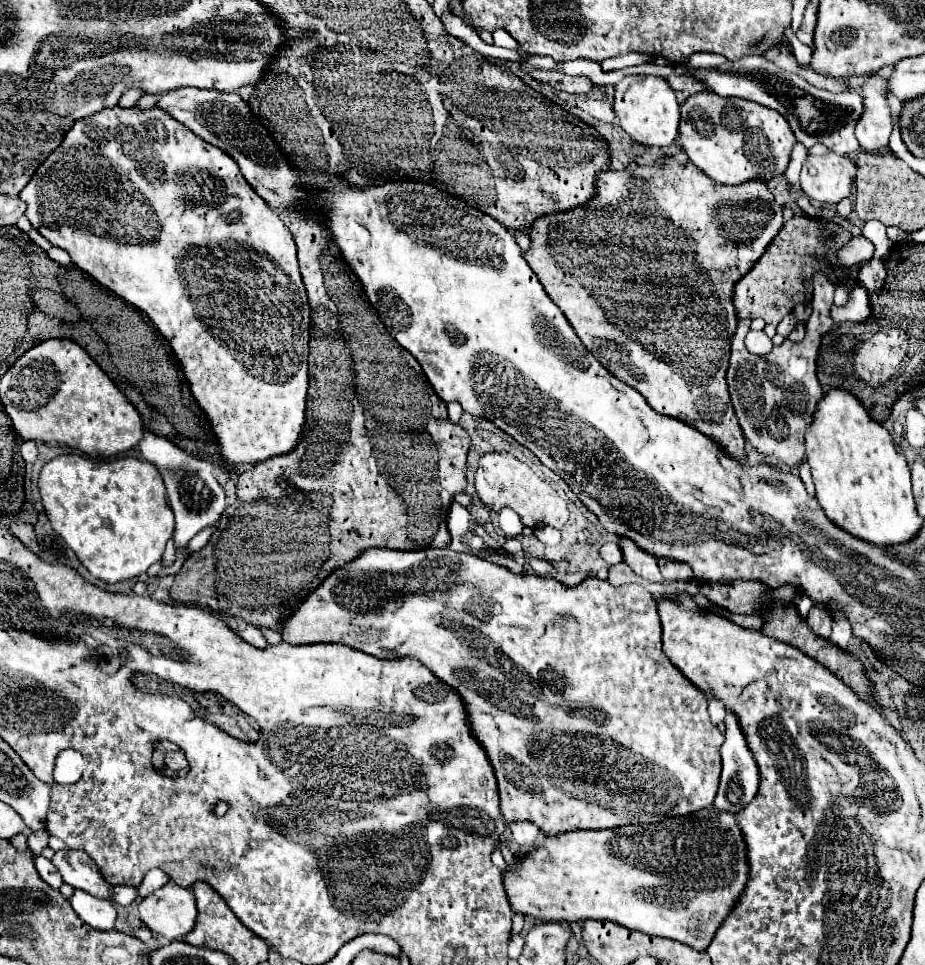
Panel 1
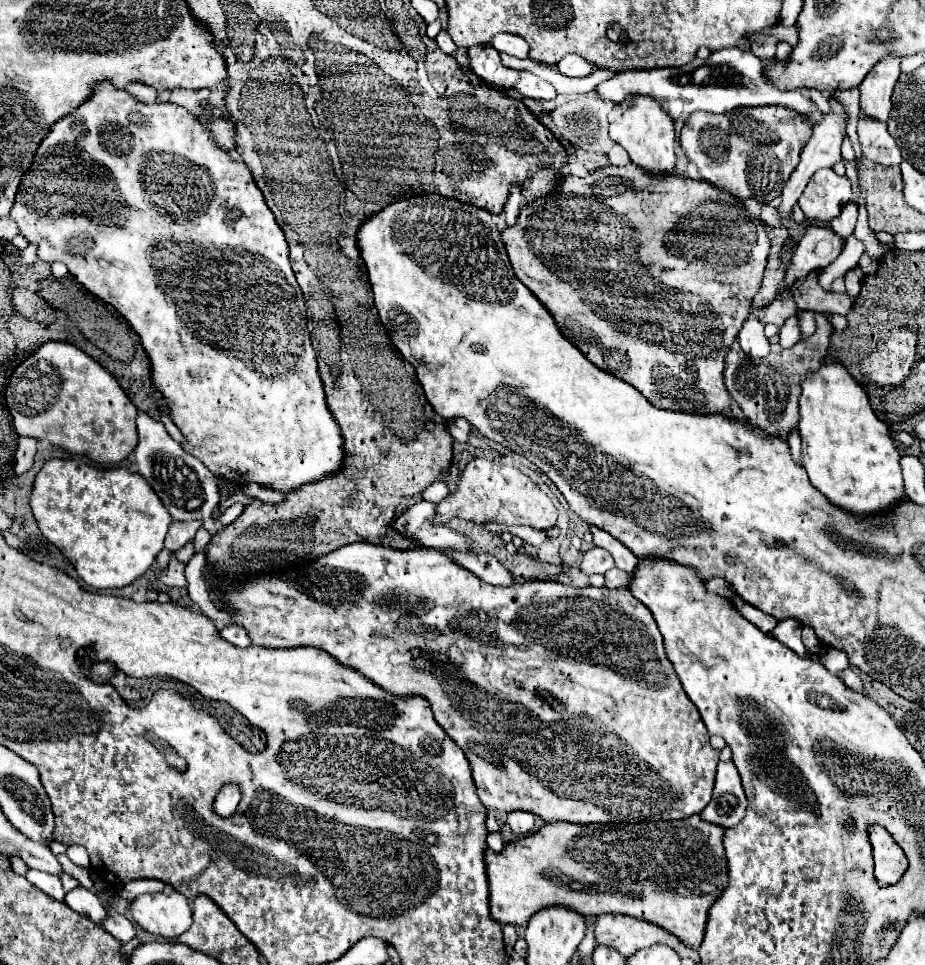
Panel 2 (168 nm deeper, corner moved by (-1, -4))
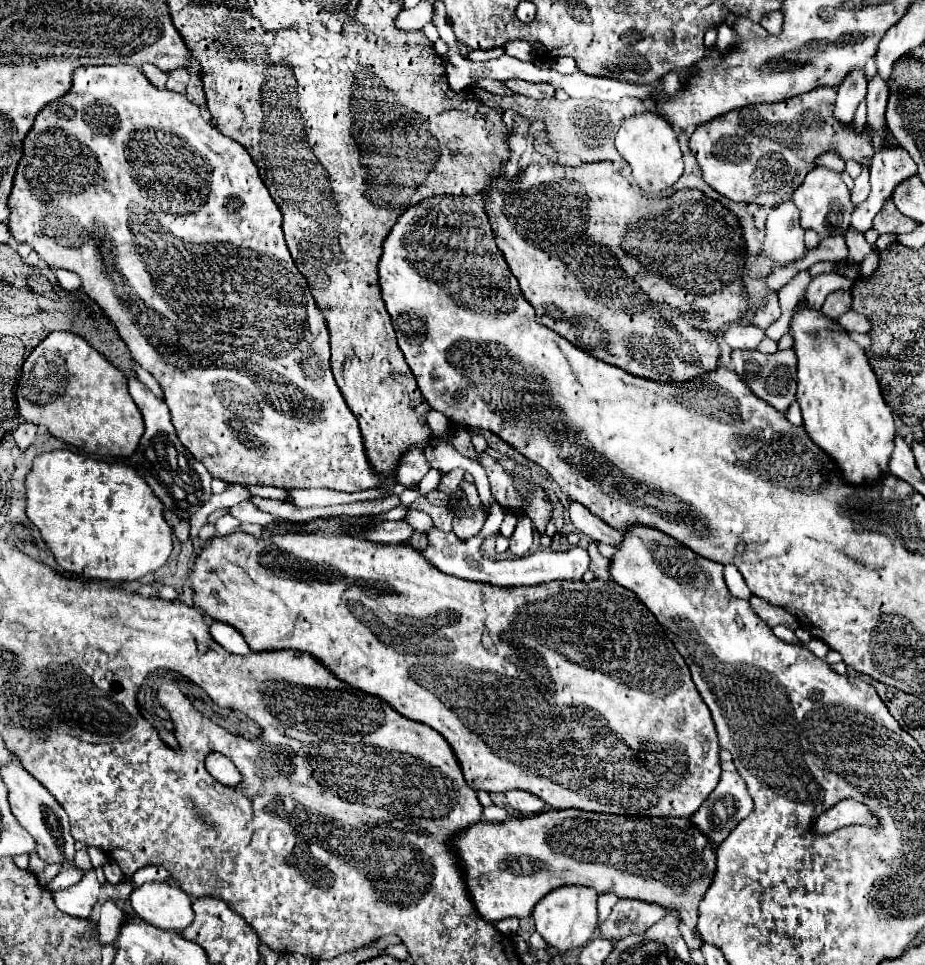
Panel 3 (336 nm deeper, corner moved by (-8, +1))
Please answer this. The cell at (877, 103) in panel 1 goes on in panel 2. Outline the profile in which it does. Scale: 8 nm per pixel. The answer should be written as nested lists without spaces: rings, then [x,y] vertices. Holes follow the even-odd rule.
[[[884,58],[878,62],[860,88],[860,110],[866,112],[872,120],[888,122],[890,110],[892,110],[892,92],[900,76],[900,58]]]

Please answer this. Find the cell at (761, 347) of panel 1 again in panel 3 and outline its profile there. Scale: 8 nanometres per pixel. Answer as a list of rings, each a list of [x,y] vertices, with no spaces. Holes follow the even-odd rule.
[[[733,325],[727,327],[723,333],[723,341],[731,349],[757,349],[757,345],[765,339],[765,331],[751,327],[751,325]]]

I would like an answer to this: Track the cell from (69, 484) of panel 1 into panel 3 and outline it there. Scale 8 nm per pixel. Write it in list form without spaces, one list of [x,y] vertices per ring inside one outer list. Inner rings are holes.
[[[57,449],[57,451],[49,451],[49,453],[41,453],[33,459],[33,467],[25,477],[25,497],[27,497],[27,507],[25,513],[29,517],[29,521],[41,531],[41,537],[45,541],[45,545],[49,547],[49,551],[53,553],[55,561],[69,573],[85,577],[85,579],[97,579],[97,581],[133,581],[139,579],[147,573],[157,571],[159,567],[165,565],[165,561],[169,559],[171,551],[173,551],[173,537],[171,537],[171,527],[163,517],[163,503],[157,501],[157,497],[153,495],[151,487],[137,475],[137,471],[129,465],[123,463],[105,463],[105,461],[97,461],[79,453],[73,453],[69,449]]]

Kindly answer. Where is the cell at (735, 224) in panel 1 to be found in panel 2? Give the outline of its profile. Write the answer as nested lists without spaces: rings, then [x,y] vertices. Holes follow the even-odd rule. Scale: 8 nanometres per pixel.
[[[630,164],[630,168],[598,168],[594,174],[590,174],[590,176],[586,176],[586,178],[578,178],[578,176],[566,176],[566,178],[562,178],[560,180],[560,188],[554,192],[554,194],[550,194],[550,196],[546,196],[546,198],[538,198],[534,204],[526,204],[526,206],[522,206],[522,210],[520,210],[520,218],[518,218],[518,222],[516,222],[516,226],[514,228],[510,228],[508,226],[508,230],[504,230],[504,244],[506,244],[506,252],[508,252],[508,258],[510,258],[510,262],[512,262],[512,266],[514,266],[514,272],[516,272],[516,276],[536,294],[536,298],[550,310],[550,314],[554,316],[554,320],[556,320],[556,324],[558,324],[558,328],[562,330],[562,334],[580,350],[580,352],[584,352],[584,356],[592,362],[592,364],[596,364],[600,370],[604,370],[604,372],[610,372],[612,376],[616,376],[616,378],[620,378],[620,380],[624,380],[624,382],[628,382],[628,384],[632,384],[652,406],[656,406],[656,408],[664,408],[664,410],[676,410],[676,412],[694,412],[694,414],[710,414],[710,412],[722,412],[724,416],[730,416],[730,396],[728,396],[728,392],[726,392],[726,388],[724,388],[724,358],[726,358],[726,354],[728,354],[728,350],[730,350],[730,346],[732,346],[732,342],[736,340],[736,334],[740,332],[740,328],[742,328],[742,324],[744,324],[744,320],[746,320],[746,316],[750,314],[750,304],[752,304],[752,298],[756,296],[756,292],[758,292],[758,288],[760,288],[760,282],[762,282],[762,274],[764,274],[764,266],[766,266],[766,258],[768,258],[768,250],[770,250],[770,230],[766,228],[766,224],[762,222],[762,220],[756,220],[754,216],[750,218],[750,212],[748,212],[748,208],[738,200],[738,198],[734,198],[734,196],[730,196],[730,194],[726,194],[726,192],[722,192],[720,188],[714,188],[712,184],[706,184],[706,180],[690,180],[688,176],[682,176],[682,174],[666,174],[666,176],[650,176],[650,172],[646,172],[644,168],[636,168],[636,164]],[[596,176],[596,178],[594,178]],[[674,192],[682,192],[682,204],[678,204],[678,208],[672,208],[672,210],[664,210],[664,208],[670,208],[670,204],[674,204]],[[594,200],[598,200],[598,204],[594,204]],[[666,200],[670,200],[670,204],[666,204]],[[630,204],[634,204],[634,208],[650,208],[648,210],[648,220],[638,220],[638,216],[626,216],[626,214],[620,214],[622,212],[622,208],[630,208]],[[606,206],[606,208],[604,208]],[[584,208],[584,210],[582,210]],[[610,208],[612,208],[612,212],[614,212],[614,208],[616,208],[616,212],[612,214],[610,212]],[[624,216],[626,216],[626,224],[624,224]],[[632,228],[632,230],[630,230]],[[638,228],[638,230],[636,230]],[[594,250],[594,252],[592,252]],[[594,280],[598,280],[598,284],[602,284],[600,288],[596,288],[594,290]],[[580,328],[582,330],[586,330],[590,336],[580,336]]]

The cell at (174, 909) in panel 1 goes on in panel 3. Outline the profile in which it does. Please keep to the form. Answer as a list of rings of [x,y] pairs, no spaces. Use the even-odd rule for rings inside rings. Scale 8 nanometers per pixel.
[[[145,883],[133,889],[131,907],[137,917],[161,929],[181,933],[193,923],[193,899],[171,883]]]

